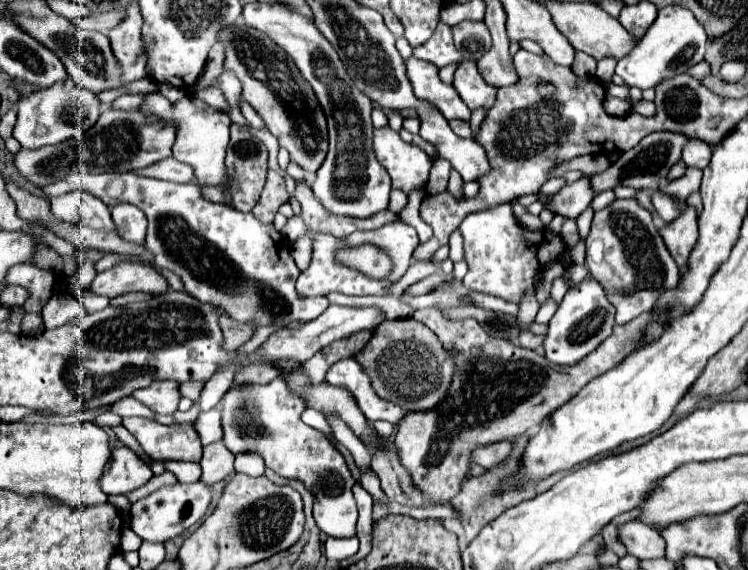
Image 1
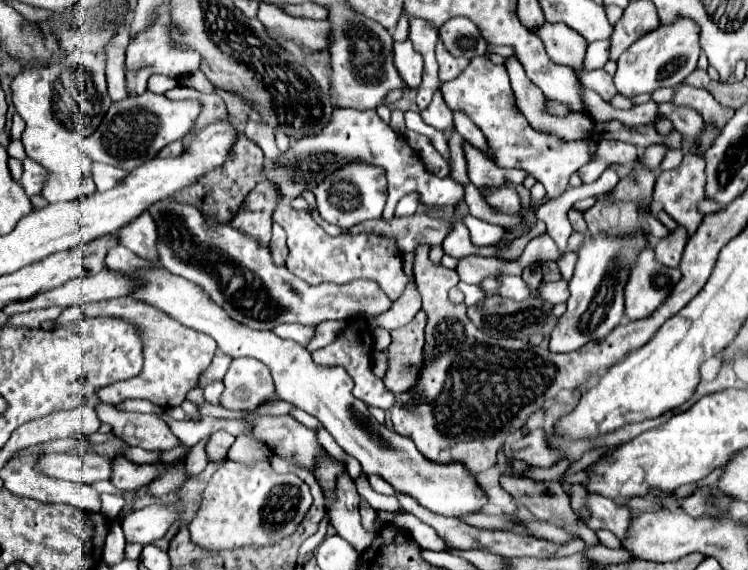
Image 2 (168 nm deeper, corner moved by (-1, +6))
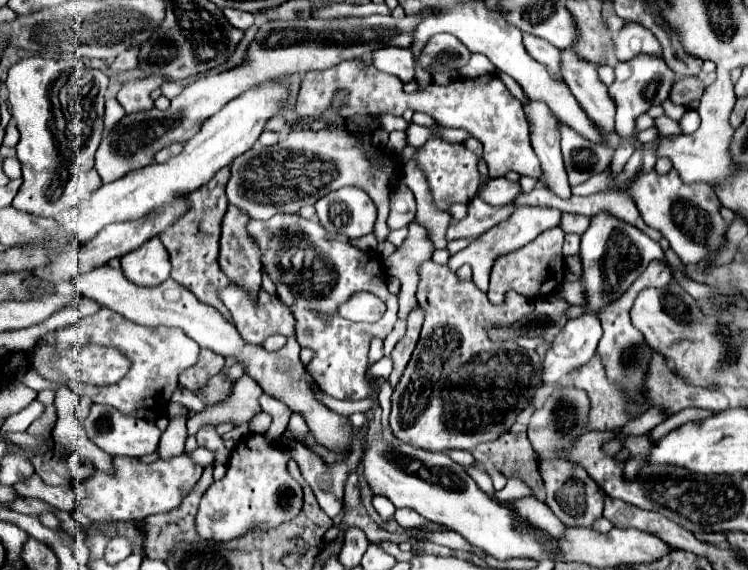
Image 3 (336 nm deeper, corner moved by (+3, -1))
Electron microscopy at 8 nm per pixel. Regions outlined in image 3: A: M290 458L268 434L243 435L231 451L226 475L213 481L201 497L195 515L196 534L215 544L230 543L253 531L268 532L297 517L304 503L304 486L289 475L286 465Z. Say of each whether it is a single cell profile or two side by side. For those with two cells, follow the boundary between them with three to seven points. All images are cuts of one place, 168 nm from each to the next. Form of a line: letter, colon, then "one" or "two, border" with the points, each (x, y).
A: one

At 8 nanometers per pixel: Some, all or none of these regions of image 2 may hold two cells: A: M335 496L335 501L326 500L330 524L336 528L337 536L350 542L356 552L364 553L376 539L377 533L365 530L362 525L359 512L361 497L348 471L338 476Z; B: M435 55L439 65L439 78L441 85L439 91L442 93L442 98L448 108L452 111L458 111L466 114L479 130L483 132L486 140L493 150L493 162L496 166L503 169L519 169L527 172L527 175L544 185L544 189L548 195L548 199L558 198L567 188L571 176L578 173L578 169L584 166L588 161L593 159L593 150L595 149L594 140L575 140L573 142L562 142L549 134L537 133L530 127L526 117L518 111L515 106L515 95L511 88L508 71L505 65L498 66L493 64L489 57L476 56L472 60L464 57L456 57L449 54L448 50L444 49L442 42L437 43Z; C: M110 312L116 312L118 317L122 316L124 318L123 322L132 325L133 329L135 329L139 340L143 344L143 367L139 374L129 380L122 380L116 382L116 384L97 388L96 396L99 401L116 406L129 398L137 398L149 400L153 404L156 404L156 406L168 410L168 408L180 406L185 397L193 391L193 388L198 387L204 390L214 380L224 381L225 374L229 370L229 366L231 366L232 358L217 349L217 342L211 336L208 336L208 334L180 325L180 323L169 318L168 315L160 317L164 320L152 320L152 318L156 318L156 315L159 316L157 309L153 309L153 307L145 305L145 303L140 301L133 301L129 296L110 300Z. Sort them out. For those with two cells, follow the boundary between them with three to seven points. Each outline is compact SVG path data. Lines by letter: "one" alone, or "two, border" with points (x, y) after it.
A: one
B: two, border (470, 61), (455, 77), (441, 83)
C: two, border (218, 349), (211, 358), (210, 363), (200, 373), (197, 379), (197, 386)

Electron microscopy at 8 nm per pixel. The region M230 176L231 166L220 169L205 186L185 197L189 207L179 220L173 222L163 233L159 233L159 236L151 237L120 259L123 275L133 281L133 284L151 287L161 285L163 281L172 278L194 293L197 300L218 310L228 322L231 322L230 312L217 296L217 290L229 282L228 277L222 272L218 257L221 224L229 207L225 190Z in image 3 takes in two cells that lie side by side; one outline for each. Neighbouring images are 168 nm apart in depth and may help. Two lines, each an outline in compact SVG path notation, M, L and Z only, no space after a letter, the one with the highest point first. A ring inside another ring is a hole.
M231 166L224 167L205 186L186 196L186 202L189 203L188 210L179 217L179 220L173 222L171 227L159 233L159 239L168 251L171 261L170 278L194 293L197 300L218 310L228 322L231 322L230 312L217 296L217 290L229 282L228 277L222 272L218 257L221 224L229 207L225 190L230 176Z
M159 236L151 237L120 259L123 275L133 284L151 287L163 284L171 275L169 253Z

